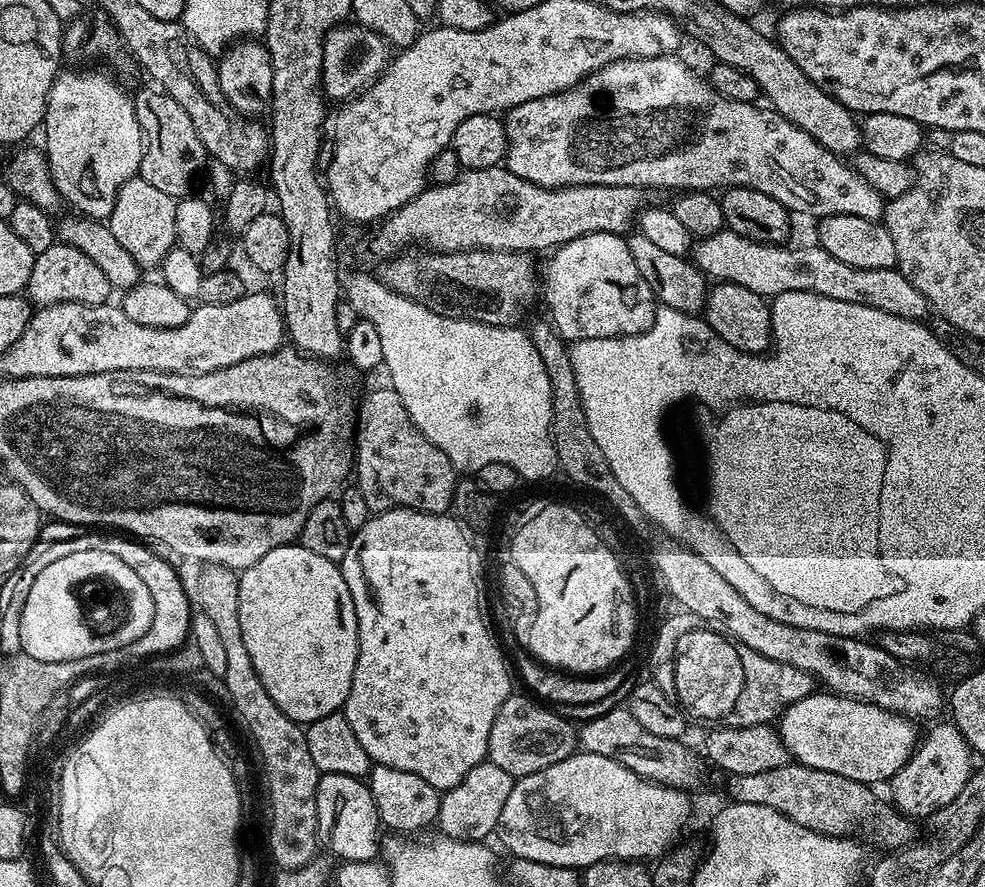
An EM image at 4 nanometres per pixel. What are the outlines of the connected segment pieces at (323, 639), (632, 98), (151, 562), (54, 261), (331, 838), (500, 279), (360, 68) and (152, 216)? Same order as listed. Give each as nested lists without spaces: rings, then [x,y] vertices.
[[[293,542],[270,550],[266,558],[258,558],[254,566],[243,569],[239,578],[238,618],[242,622],[242,642],[246,642],[250,662],[254,662],[254,670],[262,686],[266,686],[266,694],[270,694],[278,710],[301,726],[341,711],[350,694],[360,639],[354,598],[350,598],[349,580],[342,578],[339,563]]]
[[[670,55],[610,62],[606,66],[599,68],[597,72],[590,73],[586,79],[578,81],[574,87],[567,88],[565,92],[555,92],[546,98],[534,98],[530,102],[522,102],[518,106],[508,109],[506,115],[503,117],[506,138],[508,139],[506,166],[514,174],[518,174],[518,178],[526,178],[530,182],[534,182],[543,188],[565,188],[566,186],[574,186],[575,184],[613,184],[614,186],[634,186],[635,188],[642,188],[645,190],[651,190],[651,188],[676,188],[675,190],[720,190],[727,186],[730,188],[749,188],[750,190],[758,190],[762,194],[770,194],[770,198],[774,198],[781,206],[783,206],[783,208],[789,209],[793,213],[805,212],[806,215],[813,216],[813,218],[833,216],[834,214],[854,214],[858,218],[870,218],[871,220],[880,220],[881,217],[883,217],[884,209],[886,207],[885,197],[881,196],[878,190],[874,190],[874,186],[870,186],[870,182],[866,182],[866,178],[861,176],[851,163],[845,162],[841,159],[841,157],[837,156],[836,153],[826,150],[819,142],[817,142],[817,140],[810,138],[810,134],[806,134],[806,130],[802,130],[798,126],[794,126],[794,122],[790,122],[785,118],[785,116],[779,116],[779,114],[777,114],[771,107],[763,106],[764,108],[759,108],[759,103],[749,102],[747,100],[731,100],[722,94],[718,94],[718,90],[714,90],[703,75],[699,76],[694,69],[687,68],[682,61],[676,59],[680,58],[677,58],[675,55]]]
[[[120,534],[104,535],[108,536],[100,536],[94,540],[94,547],[98,550],[106,550],[106,554],[114,554],[118,558],[122,558],[122,562],[126,562],[126,566],[130,566],[130,570],[134,570],[134,574],[138,574],[138,578],[142,578],[146,590],[150,590],[150,598],[154,598],[154,622],[150,622],[150,630],[146,637],[147,655],[149,657],[163,656],[165,652],[168,652],[168,640],[174,636],[174,624],[186,624],[186,614],[176,612],[176,610],[180,610],[180,606],[184,606],[182,589],[186,587],[185,581],[180,581],[175,566],[171,564],[173,561],[171,559],[163,560],[159,556],[161,553],[153,550],[147,543],[137,542],[135,539],[125,538]]]
[[[53,242],[50,250],[35,253],[36,261],[30,270],[30,278],[26,289],[26,296],[33,305],[46,308],[51,304],[106,304],[113,295],[110,282],[106,282],[106,274],[98,270],[82,250],[63,242]]]
[[[323,774],[316,791],[316,839],[328,852],[337,856],[337,861],[372,860],[382,848],[382,825],[378,806],[374,806],[374,794],[361,777],[350,774]]]
[[[471,248],[468,252],[434,252],[431,250],[408,250],[403,254],[396,254],[387,261],[388,264],[382,273],[382,279],[387,288],[398,293],[399,296],[410,298],[422,306],[426,306],[431,312],[441,316],[462,316],[465,320],[481,320],[484,324],[497,324],[507,328],[519,325],[524,316],[524,308],[531,306],[538,300],[538,268],[532,265],[533,257],[522,252],[487,252],[485,248]]]
[[[345,22],[332,28],[324,39],[320,71],[322,91],[329,101],[347,102],[369,88],[372,81],[388,67],[389,63],[390,45],[387,40],[366,30],[361,24]]]
[[[133,178],[126,181],[118,190],[118,198],[114,202],[114,210],[106,221],[110,234],[118,238],[118,243],[125,248],[138,262],[141,269],[159,269],[172,248],[177,247],[176,231],[174,230],[174,214],[176,200],[170,194],[162,194],[150,186],[150,182]]]

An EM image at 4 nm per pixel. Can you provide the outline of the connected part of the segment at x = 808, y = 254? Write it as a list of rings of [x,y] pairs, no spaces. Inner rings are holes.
[[[721,230],[703,237],[695,245],[694,263],[705,277],[713,281],[746,286],[746,290],[754,290],[754,294],[765,298],[787,292],[813,292],[838,302],[870,306],[903,320],[923,321],[924,315],[930,312],[929,302],[922,290],[913,286],[897,267],[858,270],[858,266],[846,266],[846,262],[838,262],[838,258],[826,254],[826,250],[819,246],[788,247],[784,244],[754,242],[750,238],[742,238],[742,234]]]

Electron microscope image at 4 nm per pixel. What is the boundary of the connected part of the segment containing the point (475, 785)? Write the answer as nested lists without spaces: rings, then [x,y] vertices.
[[[491,762],[474,766],[474,770],[458,782],[458,786],[447,789],[441,795],[439,831],[451,840],[487,841],[487,836],[499,829],[502,806],[506,806],[506,798],[510,798],[513,783],[514,777],[506,774],[502,766],[494,766]]]

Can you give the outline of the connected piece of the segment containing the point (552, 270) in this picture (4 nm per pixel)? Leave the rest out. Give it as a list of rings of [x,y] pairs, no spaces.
[[[595,232],[574,238],[560,245],[551,253],[548,265],[542,268],[542,300],[548,303],[550,323],[567,342],[590,338],[614,338],[615,336],[637,336],[645,332],[654,322],[658,307],[646,279],[639,274],[634,258],[627,248],[623,235],[614,232]]]

